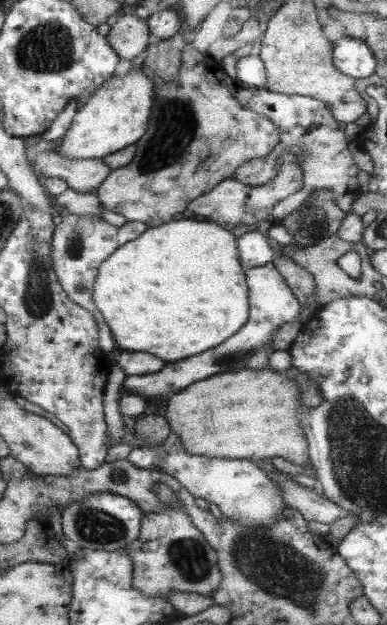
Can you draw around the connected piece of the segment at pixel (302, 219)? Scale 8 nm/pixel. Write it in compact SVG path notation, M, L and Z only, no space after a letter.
M319 189L319 191L311 193L309 199L303 205L297 207L293 213L280 223L292 235L292 242L295 245L299 247L311 246L319 244L328 237L335 236L347 215L348 213L338 207L335 197L329 189Z

